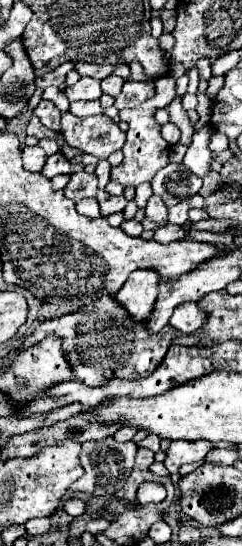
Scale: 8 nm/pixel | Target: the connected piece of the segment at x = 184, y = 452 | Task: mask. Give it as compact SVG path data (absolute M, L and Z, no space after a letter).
M175 440L171 442L169 450L167 450L167 458L165 458L165 468L171 472L171 474L177 474L179 468L183 464L189 464L189 462L199 462L205 458L205 454L211 450L211 442L205 442L205 440L197 440L197 442L187 442L187 440Z

